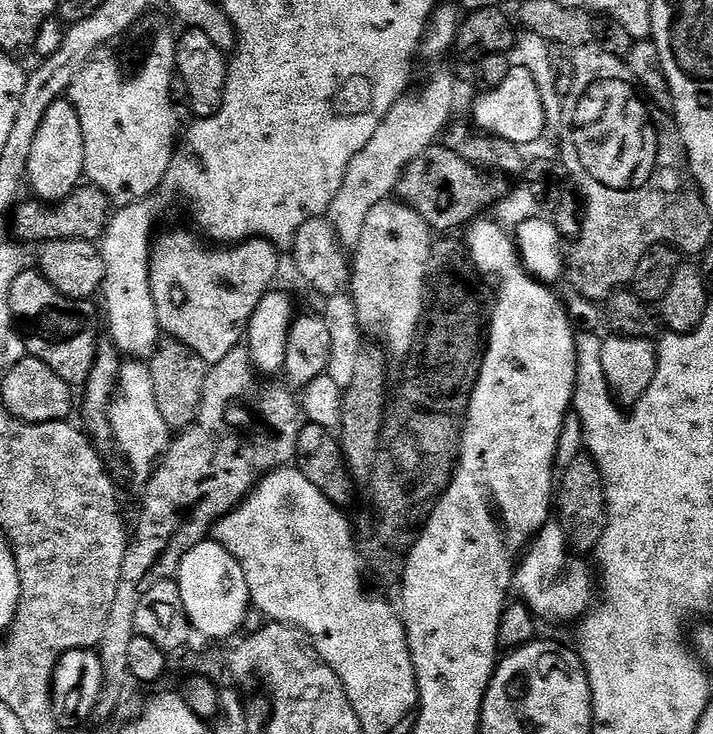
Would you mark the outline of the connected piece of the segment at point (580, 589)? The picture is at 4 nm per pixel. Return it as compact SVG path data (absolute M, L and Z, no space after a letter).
M549 518L529 544L532 545L529 546L524 561L521 564L519 561L514 572L511 591L514 593L515 599L519 603L525 604L537 621L579 621L590 608L588 584L584 581L582 569L568 568L567 562L564 561L566 533L563 527L555 519Z

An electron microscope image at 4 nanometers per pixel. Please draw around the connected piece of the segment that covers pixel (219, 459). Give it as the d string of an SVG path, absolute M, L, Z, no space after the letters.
M244 346L230 350L230 354L222 358L222 362L211 365L207 369L196 423L183 429L177 435L180 437L177 440L175 437L169 443L152 475L147 477L145 484L148 485L144 488L144 509L140 512L140 525L136 532L134 528L131 533L118 594L114 598L114 606L110 606L110 618L98 645L98 655L104 671L104 693L100 695L100 702L96 706L97 717L110 715L119 706L124 687L130 684L130 662L127 661L126 654L136 631L134 610L138 610L138 597L142 589L161 578L171 577L177 571L182 557L195 544L204 542L215 524L227 512L232 511L269 472L275 472L277 468L291 465L295 461L302 427L301 405L295 399L288 400L287 387L284 389L276 384L263 384L256 379L260 378L252 366L248 349Z

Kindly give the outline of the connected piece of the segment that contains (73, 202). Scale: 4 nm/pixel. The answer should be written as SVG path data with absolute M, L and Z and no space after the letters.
M91 186L75 188L65 200L60 200L56 204L31 203L21 203L10 216L10 221L12 220L13 226L16 227L17 234L21 236L19 239L25 245L39 246L48 243L49 240L90 240L96 242L108 228L110 219L108 196L102 190Z

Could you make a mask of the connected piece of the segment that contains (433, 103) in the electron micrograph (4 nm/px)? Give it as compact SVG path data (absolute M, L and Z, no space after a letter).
M436 72L424 84L424 89L417 96L405 95L382 118L378 130L374 130L374 138L354 154L346 176L342 178L342 190L330 202L326 219L344 246L354 246L362 234L362 226L366 226L366 214L374 210L395 193L400 174L418 154L433 147L436 140L441 139L453 119L452 107L456 104L456 84L448 72Z

